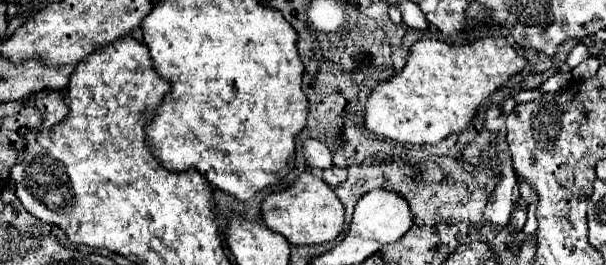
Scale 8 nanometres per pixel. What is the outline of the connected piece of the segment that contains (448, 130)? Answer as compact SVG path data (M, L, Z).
M491 32L485 40L475 40L469 44L445 44L423 38L411 46L403 72L379 82L367 98L365 128L399 144L437 144L447 136L465 130L477 116L479 106L499 88L505 88L515 74L525 70L525 66L527 60L519 60L513 46L505 40L505 36L497 36L497 32Z

